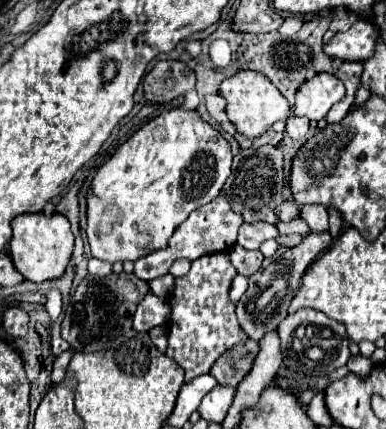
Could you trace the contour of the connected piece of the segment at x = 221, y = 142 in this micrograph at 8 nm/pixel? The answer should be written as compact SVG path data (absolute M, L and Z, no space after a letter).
M173 107L163 111L139 131L135 131L115 155L99 167L87 193L87 239L91 255L101 261L135 261L149 251L163 249L173 231L189 217L191 211L209 203L231 173L233 153L229 141L207 121L201 119L197 109Z

